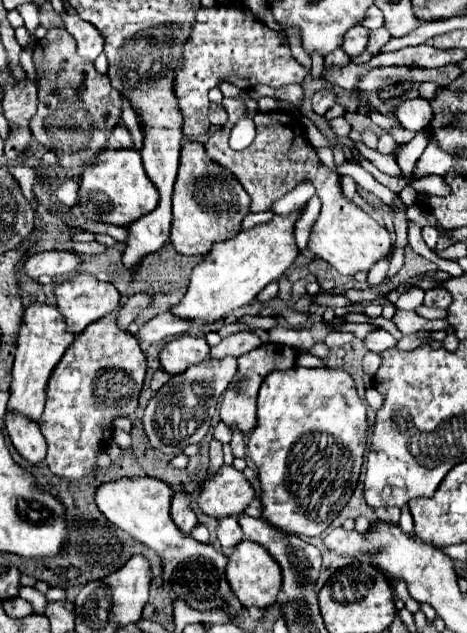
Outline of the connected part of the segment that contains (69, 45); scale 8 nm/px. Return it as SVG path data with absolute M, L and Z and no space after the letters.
M62 27L48 29L48 35L36 43L34 67L38 75L38 113L32 117L30 131L40 145L58 155L64 169L84 167L90 157L94 157L106 147L112 129L120 121L120 93L116 93L116 89L112 87L108 75L96 71L94 61L82 59L76 53L76 41L72 41L72 35L66 33L66 29Z

